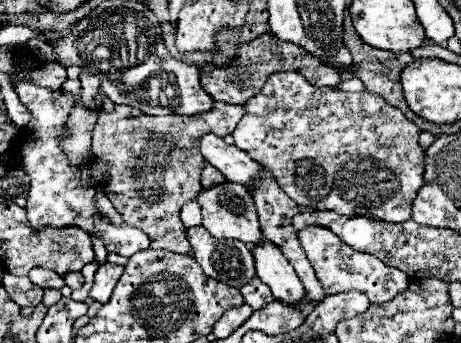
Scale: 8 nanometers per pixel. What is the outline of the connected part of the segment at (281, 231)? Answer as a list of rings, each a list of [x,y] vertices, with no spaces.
[[[261,166],[261,170],[257,172],[255,178],[251,178],[251,184],[249,184],[247,188],[249,188],[249,194],[251,194],[251,198],[253,198],[253,202],[255,202],[255,208],[257,208],[261,232],[265,234],[265,238],[269,238],[271,242],[275,242],[275,244],[281,248],[281,252],[285,254],[285,258],[293,264],[299,280],[301,280],[303,286],[305,286],[307,296],[309,296],[311,300],[315,300],[315,302],[321,302],[321,300],[325,298],[323,288],[321,288],[319,280],[315,278],[315,270],[311,268],[311,264],[309,264],[307,256],[305,256],[303,248],[299,246],[297,230],[291,226],[291,218],[299,212],[299,206],[297,206],[295,202],[291,202],[291,198],[279,188],[279,184],[277,184],[277,180],[275,180],[275,176],[273,176],[273,172],[271,172],[269,168],[263,168],[263,166]]]

